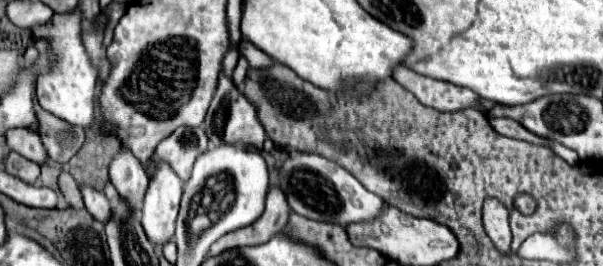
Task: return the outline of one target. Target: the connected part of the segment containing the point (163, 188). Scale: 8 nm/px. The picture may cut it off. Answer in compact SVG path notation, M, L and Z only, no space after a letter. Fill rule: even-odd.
M160 164L154 172L142 210L142 226L148 240L162 248L174 238L174 224L182 196L182 180L168 164Z

